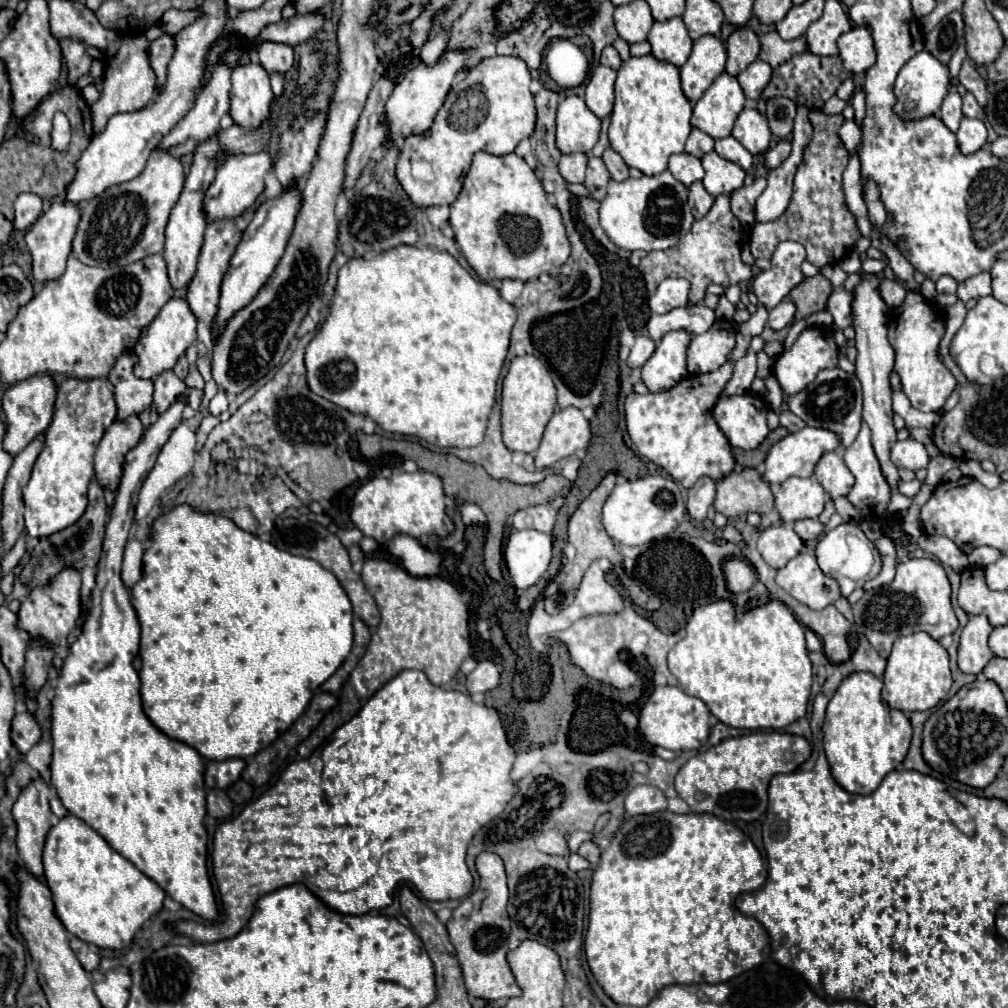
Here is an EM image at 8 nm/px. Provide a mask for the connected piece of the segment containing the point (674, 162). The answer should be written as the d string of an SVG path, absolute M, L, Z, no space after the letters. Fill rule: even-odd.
M680 153L680 155L672 155L670 163L668 163L670 173L682 181L686 187L692 185L694 181L700 181L704 177L704 167L700 163L698 157L692 157L688 153Z

